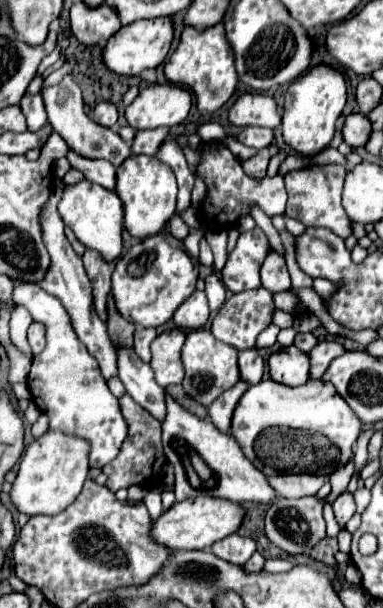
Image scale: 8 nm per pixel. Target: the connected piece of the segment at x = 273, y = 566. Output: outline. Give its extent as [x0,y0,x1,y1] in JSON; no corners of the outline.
[264,560,294,572]

